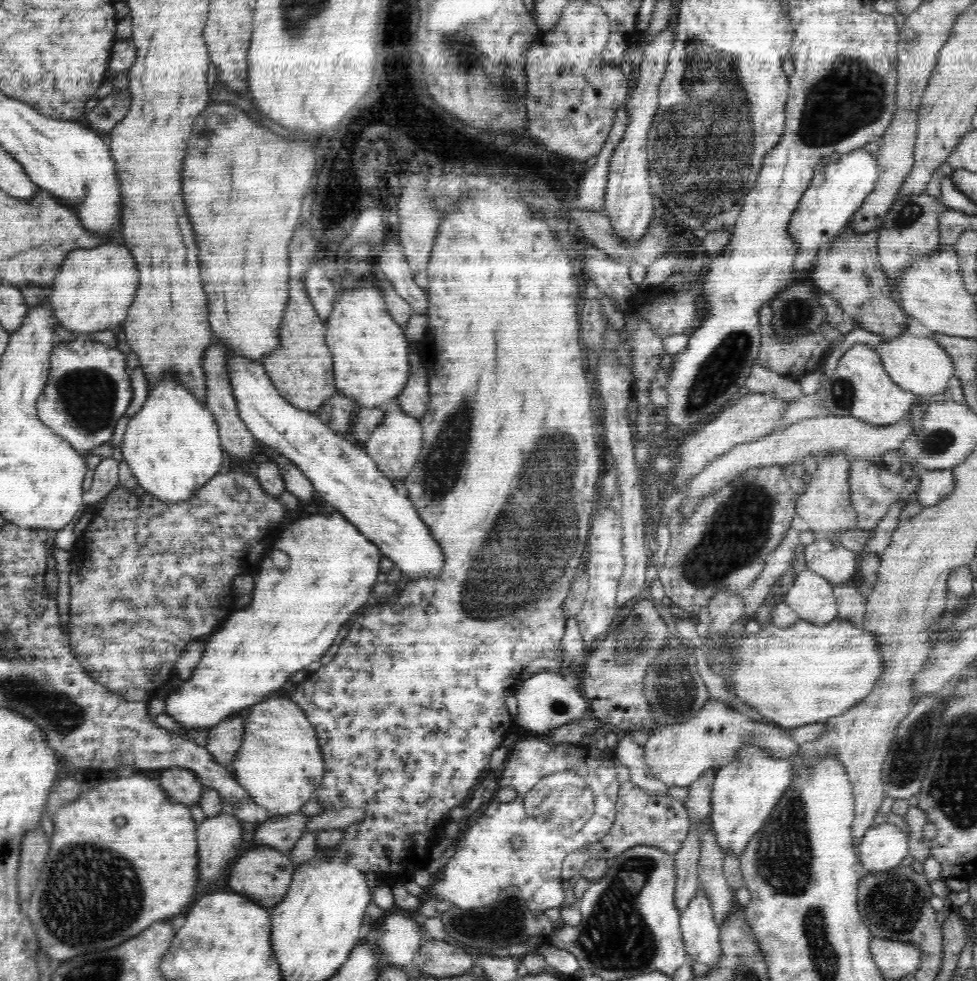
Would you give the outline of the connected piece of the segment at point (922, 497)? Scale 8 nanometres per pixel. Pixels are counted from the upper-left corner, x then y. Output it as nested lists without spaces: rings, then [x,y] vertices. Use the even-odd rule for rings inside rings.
[[[952,469],[923,470],[922,482],[916,490],[913,500],[918,501],[922,508],[934,507],[954,490],[954,473]]]

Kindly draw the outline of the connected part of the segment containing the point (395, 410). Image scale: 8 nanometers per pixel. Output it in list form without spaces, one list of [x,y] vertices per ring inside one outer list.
[[[395,403],[385,407],[384,420],[364,444],[365,451],[389,479],[405,479],[418,462],[422,446],[422,425],[418,418],[406,414]]]

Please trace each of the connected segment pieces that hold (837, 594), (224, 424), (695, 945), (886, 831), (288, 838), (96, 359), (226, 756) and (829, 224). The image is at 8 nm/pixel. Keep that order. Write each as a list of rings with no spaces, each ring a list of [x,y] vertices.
[[[854,583],[834,584],[833,596],[837,600],[838,619],[860,627],[866,616],[866,597]]]
[[[216,342],[210,344],[204,350],[202,369],[204,369],[207,383],[206,407],[214,415],[218,425],[222,450],[226,453],[227,458],[234,456],[234,458],[240,458],[240,460],[250,460],[252,452],[254,452],[256,439],[239,415],[232,385],[230,385],[229,372],[227,372],[226,349],[222,345],[216,344]]]
[[[701,888],[681,912],[679,921],[689,958],[700,964],[716,964],[722,956],[720,929],[714,920],[710,901]]]
[[[882,822],[864,833],[858,851],[862,868],[868,874],[887,871],[900,866],[909,855],[908,837],[898,826]]]
[[[301,812],[271,815],[266,822],[257,825],[253,838],[259,846],[268,846],[287,853],[304,834],[309,818],[310,816]]]
[[[77,338],[74,341],[60,341],[53,348],[49,361],[48,381],[36,402],[38,418],[56,434],[63,436],[78,452],[88,455],[96,446],[112,440],[116,422],[126,414],[130,406],[134,390],[126,358],[115,345],[108,346],[86,338]]]
[[[246,711],[208,729],[205,747],[212,758],[222,766],[229,767],[242,746],[246,721],[242,720],[242,717],[245,713]]]
[[[863,148],[852,150],[841,155],[840,161],[823,165],[823,170],[815,174],[812,183],[801,196],[798,206],[790,217],[788,230],[792,241],[798,245],[798,253],[795,254],[793,270],[795,277],[808,275],[814,268],[813,263],[820,249],[832,242],[846,228],[846,224],[853,218],[853,214],[861,207],[865,198],[873,191],[873,187],[879,180],[880,169],[875,154]]]

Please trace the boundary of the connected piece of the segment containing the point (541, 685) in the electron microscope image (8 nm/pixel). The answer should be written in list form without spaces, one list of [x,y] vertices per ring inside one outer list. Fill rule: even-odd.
[[[546,671],[540,672],[536,676],[530,676],[522,682],[522,686],[516,692],[516,700],[518,700],[517,724],[528,731],[550,734],[564,724],[582,719],[586,710],[588,710],[588,703],[586,698],[582,696],[582,691],[576,690],[574,686],[576,686],[576,683],[566,680],[560,674],[554,674],[554,672]]]

